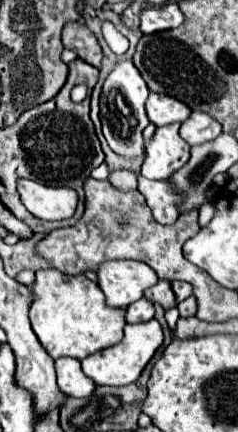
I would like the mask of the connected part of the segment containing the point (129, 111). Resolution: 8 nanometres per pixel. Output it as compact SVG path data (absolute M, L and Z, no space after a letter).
M130 59L118 61L112 71L108 73L104 85L102 85L102 95L100 95L100 121L104 129L104 137L110 145L112 151L124 155L124 157L138 157L144 155L144 139L142 131L150 123L144 111L144 103L148 99L148 87L138 73L136 65Z

